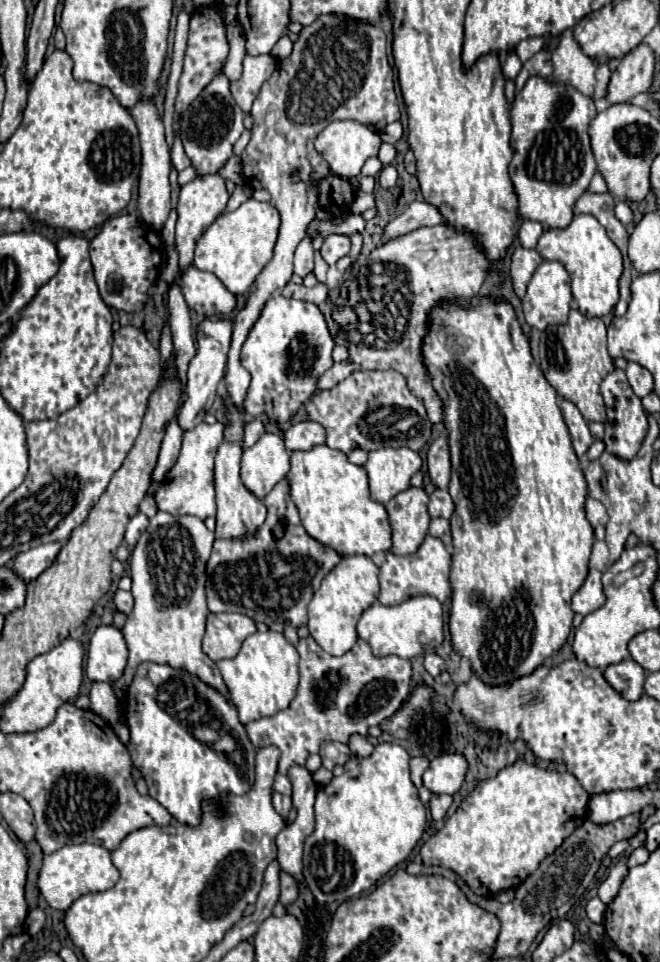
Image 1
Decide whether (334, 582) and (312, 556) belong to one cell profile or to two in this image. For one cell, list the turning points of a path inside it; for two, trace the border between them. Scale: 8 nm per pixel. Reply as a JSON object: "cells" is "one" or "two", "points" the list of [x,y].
{"cells":"two","points":[[307,626],[309,622],[307,615],[308,604],[321,586],[322,580],[340,563],[341,557]]}

